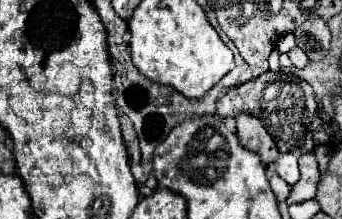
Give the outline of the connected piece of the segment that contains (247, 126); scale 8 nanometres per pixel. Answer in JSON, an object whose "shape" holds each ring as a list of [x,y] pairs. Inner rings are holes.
{"shape":[[[240,113],[236,117],[236,135],[240,139],[240,145],[262,157],[264,165],[270,165],[278,159],[280,153],[274,145],[274,139],[266,133],[266,129],[256,117],[250,117],[250,113]]]}

